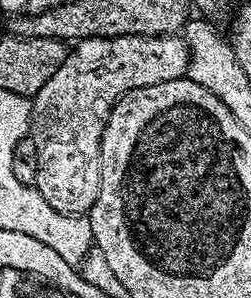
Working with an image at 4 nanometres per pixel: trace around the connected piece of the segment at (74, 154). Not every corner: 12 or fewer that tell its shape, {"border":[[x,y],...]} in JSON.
{"border":[[176,34],[82,38],[31,99],[37,192],[87,215],[123,94],[185,77]]}

